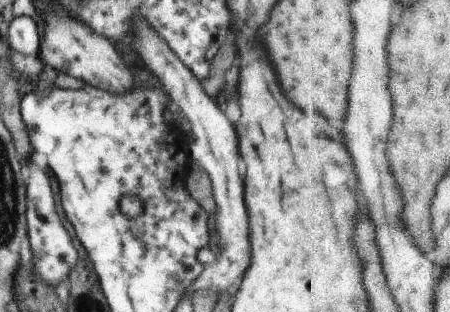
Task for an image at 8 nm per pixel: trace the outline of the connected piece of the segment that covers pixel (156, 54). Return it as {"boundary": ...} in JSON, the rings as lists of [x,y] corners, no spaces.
{"boundary":[[[134,18],[133,50],[140,54],[144,63],[158,76],[164,92],[169,95],[172,104],[182,109],[182,115],[188,118],[194,140],[190,144],[192,159],[209,174],[212,182],[212,194],[216,202],[216,232],[220,252],[215,260],[202,269],[202,274],[196,278],[196,290],[212,290],[222,294],[234,286],[234,282],[242,276],[250,262],[250,240],[248,240],[248,214],[244,206],[244,188],[242,176],[238,170],[238,140],[232,124],[228,122],[226,114],[208,98],[202,88],[201,81],[194,76],[184,62],[170,50],[170,46],[160,38],[158,32],[144,20]]]}

